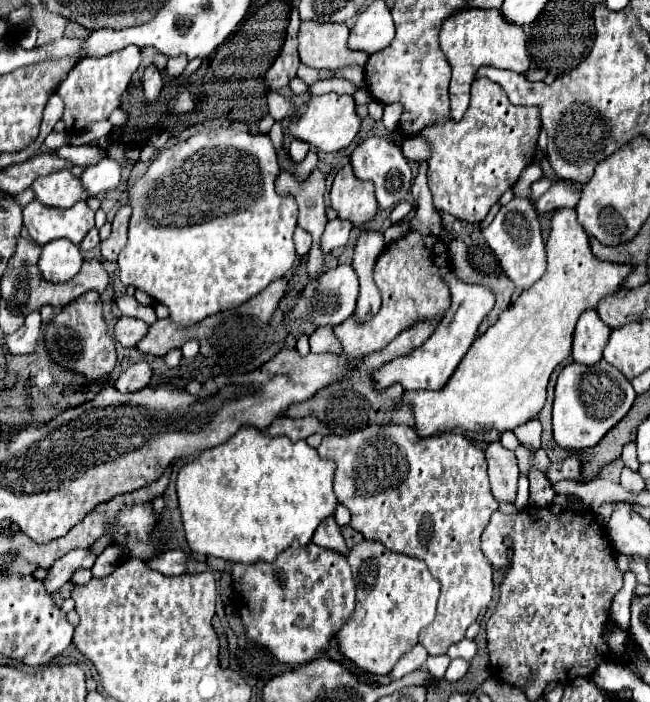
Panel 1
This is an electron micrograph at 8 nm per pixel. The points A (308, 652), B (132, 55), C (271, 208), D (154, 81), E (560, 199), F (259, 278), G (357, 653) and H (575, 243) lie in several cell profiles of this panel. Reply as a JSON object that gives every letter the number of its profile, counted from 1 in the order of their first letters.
{"A":1,"B":2,"C":3,"D":4,"E":5,"F":3,"G":6,"H":7}

